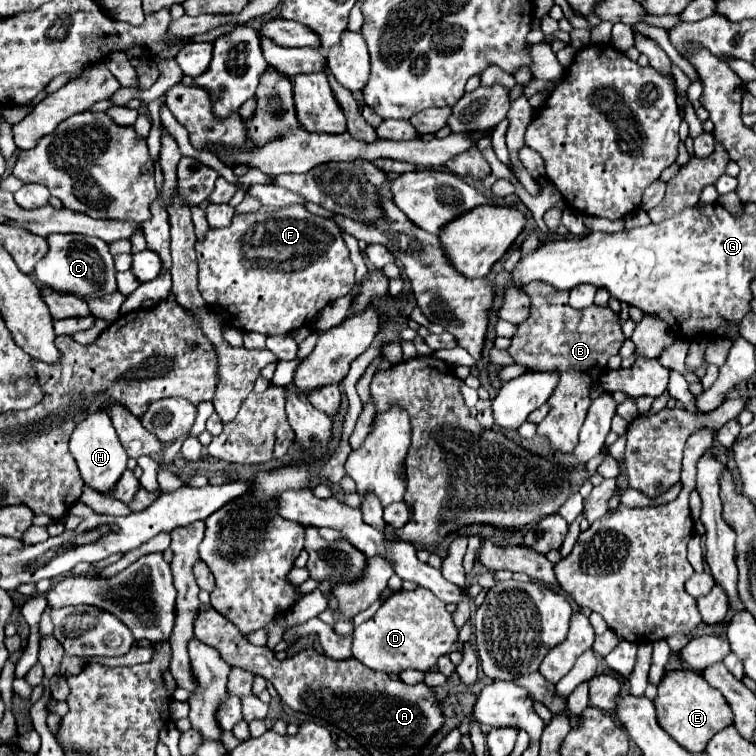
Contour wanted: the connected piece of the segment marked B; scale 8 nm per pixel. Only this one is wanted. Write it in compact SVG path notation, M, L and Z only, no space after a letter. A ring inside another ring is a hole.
M530 282L524 286L524 292L532 300L530 318L518 324L518 332L512 338L508 352L518 364L528 366L530 370L556 370L560 368L560 386L548 400L552 406L550 414L538 424L538 434L550 438L552 446L562 452L572 452L578 444L578 432L584 424L590 406L590 386L596 382L596 376L606 368L610 356L618 354L624 334L618 324L618 314L610 308L588 306L576 310L568 304L568 292L556 290L546 282Z

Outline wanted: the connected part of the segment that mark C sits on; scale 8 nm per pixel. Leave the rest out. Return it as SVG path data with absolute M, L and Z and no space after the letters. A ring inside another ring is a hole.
M50 234L48 254L36 264L34 276L42 286L52 286L58 292L72 294L80 300L102 298L118 292L114 258L108 252L108 244L100 238L80 234Z

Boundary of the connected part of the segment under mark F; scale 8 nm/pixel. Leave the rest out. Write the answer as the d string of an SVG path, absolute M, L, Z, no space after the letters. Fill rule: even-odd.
M300 204L286 208L262 206L258 212L236 214L228 228L210 228L204 240L196 240L194 250L198 258L198 290L202 298L210 310L222 316L224 326L242 332L272 336L290 334L302 326L310 326L324 306L346 296L356 282L350 250L342 240L338 224L310 214Z

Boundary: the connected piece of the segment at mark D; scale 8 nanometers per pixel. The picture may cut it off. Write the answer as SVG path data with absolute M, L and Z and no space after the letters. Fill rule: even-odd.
M416 588L412 592L400 590L396 594L392 594L390 598L386 598L382 602L382 606L378 608L378 612L364 624L360 624L356 628L354 634L354 656L368 666L370 670L380 670L386 674L394 674L398 676L402 670L412 668L412 670L420 670L426 672L432 666L436 666L436 660L444 654L450 654L454 642L458 640L458 628L452 622L452 614L446 610L446 604L440 602L430 590L426 588Z

